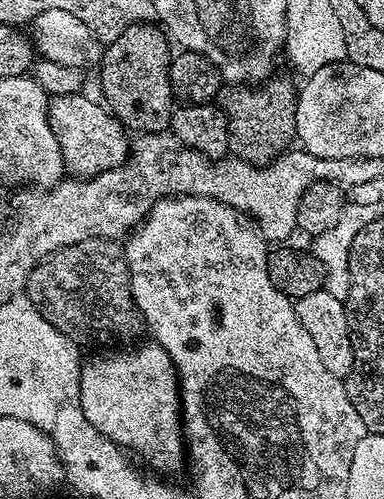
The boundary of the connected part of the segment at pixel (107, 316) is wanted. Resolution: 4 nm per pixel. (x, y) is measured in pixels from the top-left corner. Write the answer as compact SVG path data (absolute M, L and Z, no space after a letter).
M91 239L86 244L77 243L54 251L29 274L27 294L29 300L37 304L39 313L43 313L43 317L51 321L51 325L55 325L59 333L63 333L82 348L93 347L96 343L129 345L136 340L133 338L143 331L143 320L131 293L129 266L122 244L111 239Z

